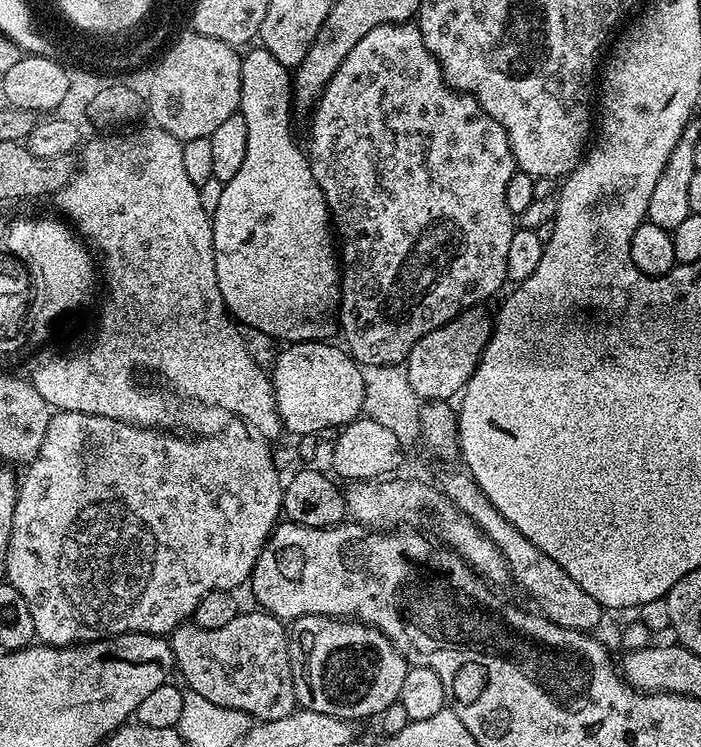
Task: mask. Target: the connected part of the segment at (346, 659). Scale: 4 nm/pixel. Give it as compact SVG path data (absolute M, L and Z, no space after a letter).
M300 616L291 621L288 649L297 705L318 714L330 714L339 720L361 722L367 716L379 717L388 706L399 701L402 682L410 667L409 661L404 659L404 653L389 636L351 618Z

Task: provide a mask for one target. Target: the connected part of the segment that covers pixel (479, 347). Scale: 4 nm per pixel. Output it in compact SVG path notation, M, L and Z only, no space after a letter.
M487 307L465 308L450 322L430 330L426 338L418 338L414 350L410 350L406 365L413 393L424 402L448 402L463 393L469 378L474 374L482 354L492 336L493 317Z

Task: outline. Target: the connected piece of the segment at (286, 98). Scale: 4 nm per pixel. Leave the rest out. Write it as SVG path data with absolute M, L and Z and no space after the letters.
M252 46L243 53L240 61L242 66L242 94L238 115L246 118L246 159L238 174L224 184L222 198L219 199L218 210L210 216L212 237L214 238L214 262L218 274L218 290L222 290L224 306L229 316L243 327L262 330L262 334L270 334L277 342L299 342L301 340L323 340L335 337L338 332L338 313L340 310L340 274L342 265L338 259L338 244L334 239L334 225L328 211L328 203L314 178L312 168L303 147L296 145L292 137L292 112L294 113L294 80L289 69L278 62L263 46Z

